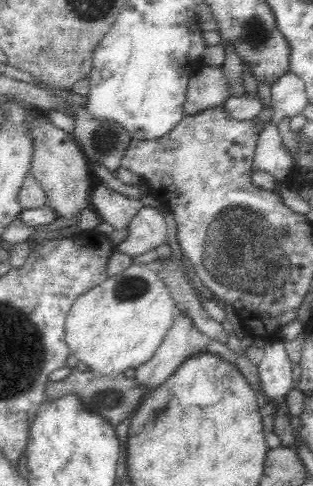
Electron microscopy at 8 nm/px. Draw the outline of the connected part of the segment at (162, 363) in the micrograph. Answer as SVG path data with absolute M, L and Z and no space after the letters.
M174 311L175 319L173 325L170 327L170 330L167 332L166 338L163 340L163 343L158 347L158 350L155 352L155 355L149 359L149 361L140 365L134 373L134 380L136 385L144 387L145 395L150 391L149 389L157 389L161 383L163 383L172 373L178 368L178 365L181 365L182 361L185 361L186 357L189 355L197 353L201 350L207 350L209 352L216 353L218 356L221 356L229 362L235 364L241 374L247 378L249 385L254 388L256 393L261 393L261 382L259 382L259 368L255 366L245 354L235 354L226 344L218 342L217 340L208 338L206 335L203 335L192 323L188 317L180 315Z

